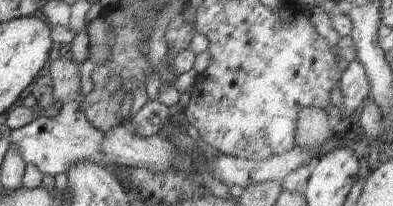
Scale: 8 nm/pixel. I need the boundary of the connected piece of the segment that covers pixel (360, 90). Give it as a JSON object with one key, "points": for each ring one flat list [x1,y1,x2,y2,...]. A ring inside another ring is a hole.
{"points":[[355,59,351,61,341,76,341,94,344,99,344,108,340,109,344,118,349,116,363,104,363,100,369,97,371,84,364,65]]}

